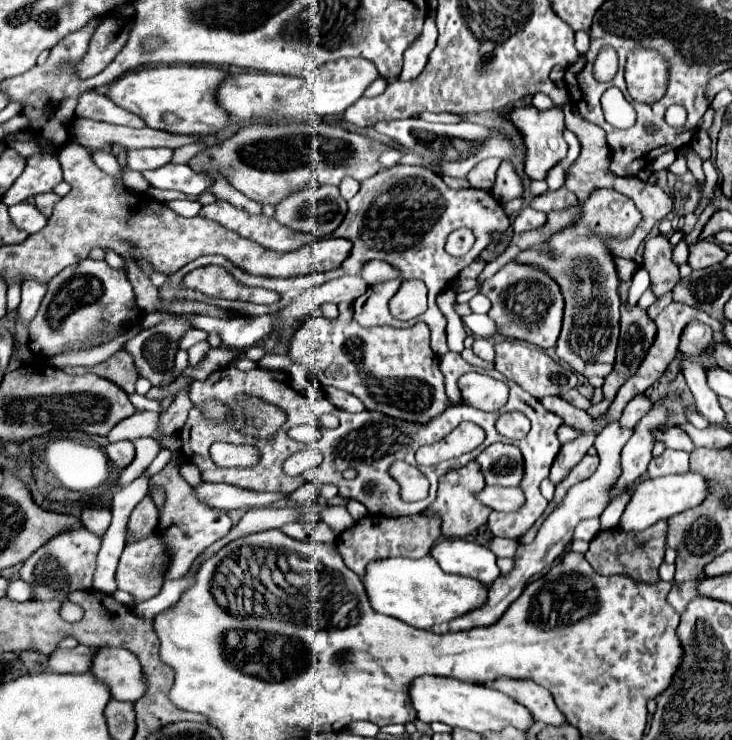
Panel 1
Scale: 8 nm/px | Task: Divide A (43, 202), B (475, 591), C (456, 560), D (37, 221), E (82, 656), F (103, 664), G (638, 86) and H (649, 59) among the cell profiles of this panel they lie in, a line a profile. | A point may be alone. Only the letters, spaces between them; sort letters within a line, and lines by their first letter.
A
B
C
D
E
F
G H

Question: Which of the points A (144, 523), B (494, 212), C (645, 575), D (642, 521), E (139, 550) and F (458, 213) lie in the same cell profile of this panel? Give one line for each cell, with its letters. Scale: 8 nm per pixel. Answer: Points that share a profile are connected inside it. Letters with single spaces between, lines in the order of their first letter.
A
B F
C
D
E

